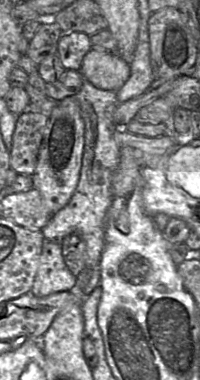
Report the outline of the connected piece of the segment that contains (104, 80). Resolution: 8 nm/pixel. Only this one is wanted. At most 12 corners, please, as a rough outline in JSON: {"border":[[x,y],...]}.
{"border":[[92,47],[80,72],[96,88],[117,91],[131,67]]}

